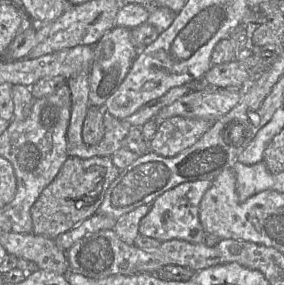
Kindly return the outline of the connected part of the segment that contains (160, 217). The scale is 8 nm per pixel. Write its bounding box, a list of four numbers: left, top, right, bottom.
[139,180,211,243]

